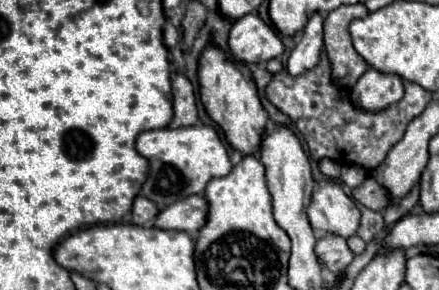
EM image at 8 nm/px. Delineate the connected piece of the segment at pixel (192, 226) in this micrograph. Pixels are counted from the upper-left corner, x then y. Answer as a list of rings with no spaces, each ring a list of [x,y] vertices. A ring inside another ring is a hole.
[[[193,194],[189,198],[183,198],[181,202],[163,208],[155,220],[155,226],[163,230],[183,230],[191,236],[197,236],[207,222],[207,210],[209,204],[205,196]]]

